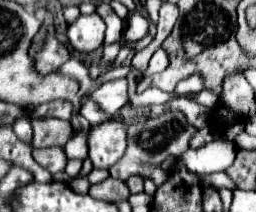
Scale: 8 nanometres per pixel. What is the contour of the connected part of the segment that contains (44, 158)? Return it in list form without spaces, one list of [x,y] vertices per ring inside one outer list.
[[[57,148],[33,150],[33,158],[35,158],[37,164],[45,166],[51,174],[65,172],[65,154],[63,154],[63,150],[57,150]]]

